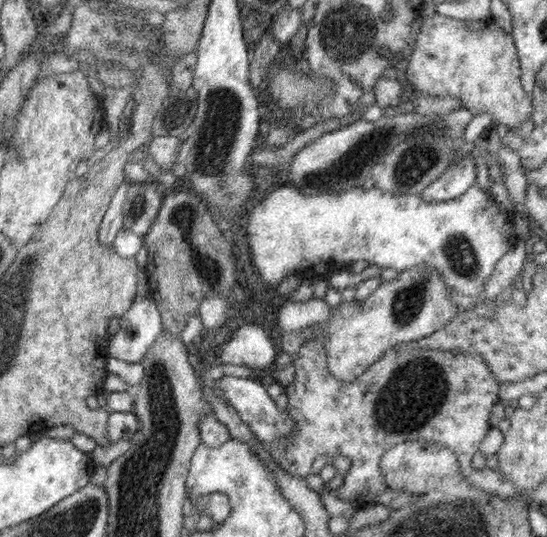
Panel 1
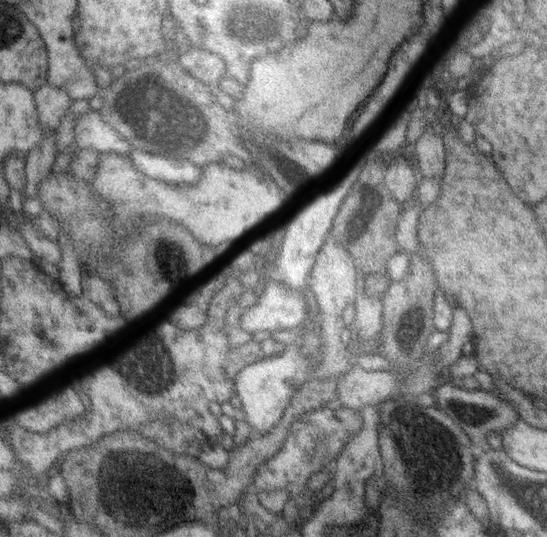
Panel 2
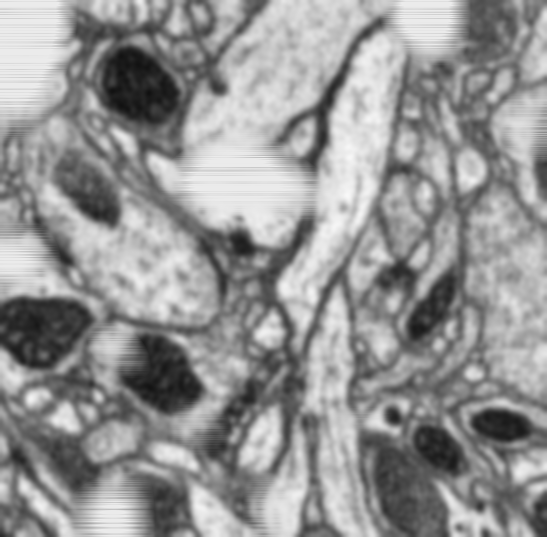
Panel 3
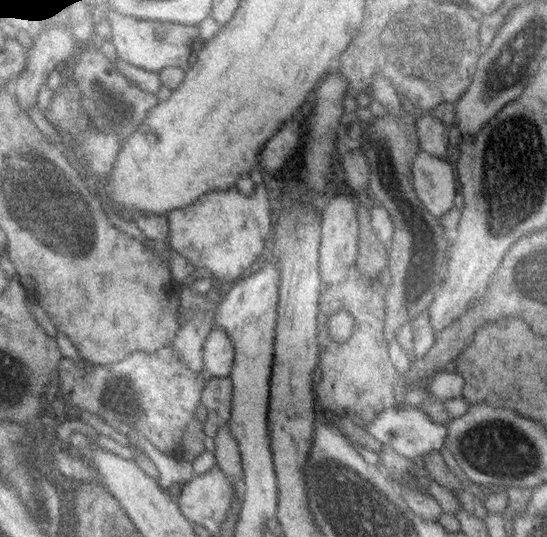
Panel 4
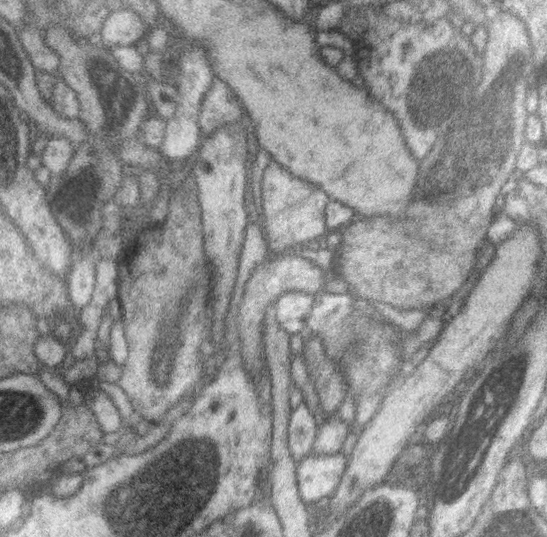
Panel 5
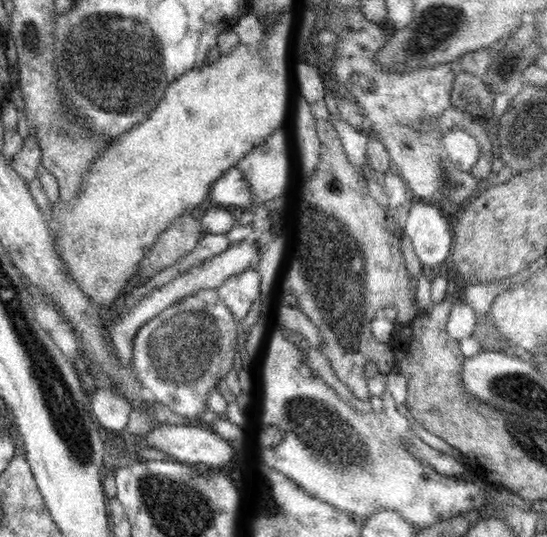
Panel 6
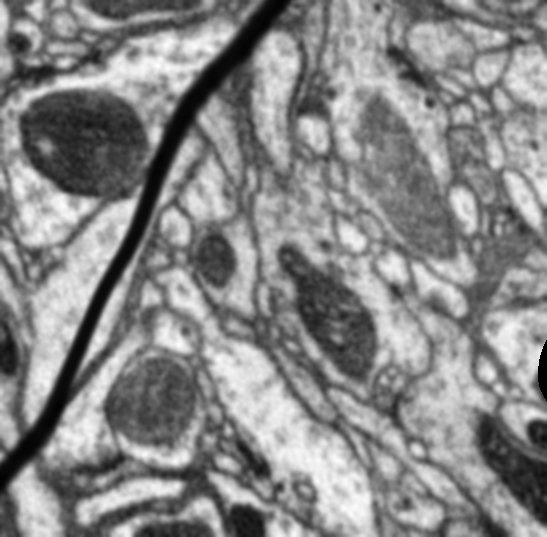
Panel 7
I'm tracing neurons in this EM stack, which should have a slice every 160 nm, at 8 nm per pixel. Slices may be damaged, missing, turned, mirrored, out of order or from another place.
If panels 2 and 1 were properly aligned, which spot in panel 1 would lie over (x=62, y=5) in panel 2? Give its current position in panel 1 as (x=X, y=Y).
(x=528, y=29)

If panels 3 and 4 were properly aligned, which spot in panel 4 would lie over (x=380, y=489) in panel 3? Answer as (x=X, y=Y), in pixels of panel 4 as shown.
(x=345, y=528)

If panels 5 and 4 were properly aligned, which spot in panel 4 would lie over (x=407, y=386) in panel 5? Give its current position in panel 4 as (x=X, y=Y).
(x=100, y=437)

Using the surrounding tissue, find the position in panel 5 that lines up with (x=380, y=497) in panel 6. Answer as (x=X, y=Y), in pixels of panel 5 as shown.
(x=135, y=536)

